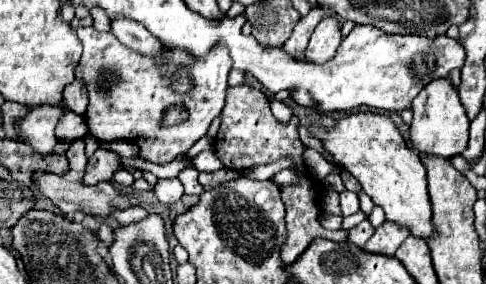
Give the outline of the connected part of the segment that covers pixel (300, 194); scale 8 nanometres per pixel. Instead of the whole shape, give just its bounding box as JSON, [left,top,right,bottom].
[282,178,348,264]

